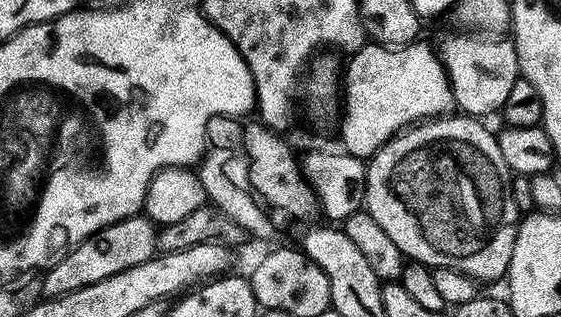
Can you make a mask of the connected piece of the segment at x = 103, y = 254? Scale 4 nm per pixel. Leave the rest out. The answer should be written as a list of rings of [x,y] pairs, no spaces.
[[[142,214],[118,221],[98,234],[94,234],[88,241],[82,242],[64,260],[51,267],[43,277],[43,295],[54,297],[75,291],[76,288],[87,287],[99,280],[114,276],[126,268],[142,264],[157,253],[156,235],[158,233],[155,223]]]

